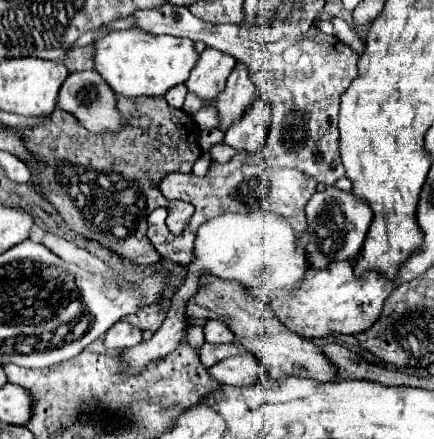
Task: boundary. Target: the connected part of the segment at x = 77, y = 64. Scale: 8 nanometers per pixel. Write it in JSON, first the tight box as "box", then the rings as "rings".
{"box":[64,44,95,73],"rings":[[[89,44],[83,48],[73,49],[67,52],[64,65],[69,73],[81,72],[94,69],[93,55],[95,48]]]}

